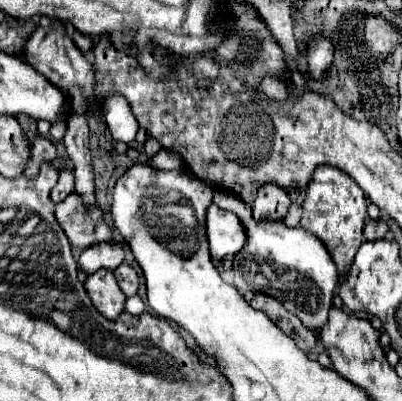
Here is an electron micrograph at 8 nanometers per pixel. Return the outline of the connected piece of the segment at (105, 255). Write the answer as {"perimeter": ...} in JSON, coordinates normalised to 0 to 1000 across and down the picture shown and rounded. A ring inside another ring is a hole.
{"perimeter":[[[244,603],[234,613],[219,613],[194,643],[194,658],[214,683],[229,683],[249,668],[289,673],[303,653],[308,653],[308,618],[294,603]]]}

